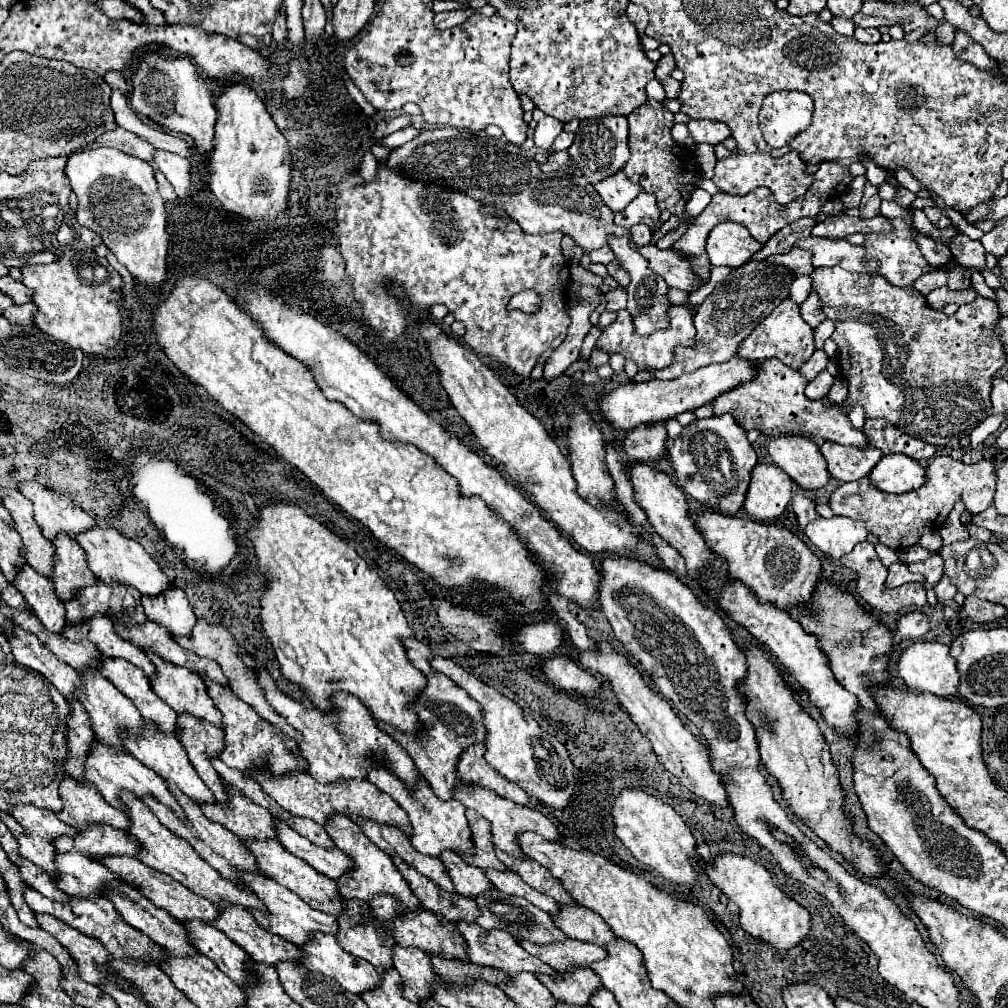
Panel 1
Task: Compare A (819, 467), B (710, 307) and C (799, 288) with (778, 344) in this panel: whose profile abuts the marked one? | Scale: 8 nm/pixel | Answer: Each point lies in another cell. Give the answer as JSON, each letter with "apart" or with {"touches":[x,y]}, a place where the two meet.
{"A":"apart","B":{"touches":[759,323]},"C":{"touches":[793,301]}}

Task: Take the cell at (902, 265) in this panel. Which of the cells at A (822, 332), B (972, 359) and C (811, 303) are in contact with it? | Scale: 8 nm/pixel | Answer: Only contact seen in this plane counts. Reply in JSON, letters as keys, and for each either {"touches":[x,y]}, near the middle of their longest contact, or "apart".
{"A":"apart","B":{"touches":[890,281]},"C":"apart"}

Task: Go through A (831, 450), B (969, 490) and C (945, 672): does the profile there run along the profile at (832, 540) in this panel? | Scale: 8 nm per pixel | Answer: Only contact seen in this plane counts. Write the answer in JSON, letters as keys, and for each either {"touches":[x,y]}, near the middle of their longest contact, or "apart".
{"A":"apart","B":{"touches":[854,519]},"C":"apart"}

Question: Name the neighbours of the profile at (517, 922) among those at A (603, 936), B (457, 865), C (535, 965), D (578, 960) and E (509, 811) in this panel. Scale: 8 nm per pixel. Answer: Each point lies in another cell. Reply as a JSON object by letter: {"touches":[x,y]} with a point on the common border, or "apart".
{"A":{"touches":[559,927]},"B":{"touches":[484,894]},"C":{"touches":[498,930]},"D":{"touches":[542,946]},"E":"apart"}

